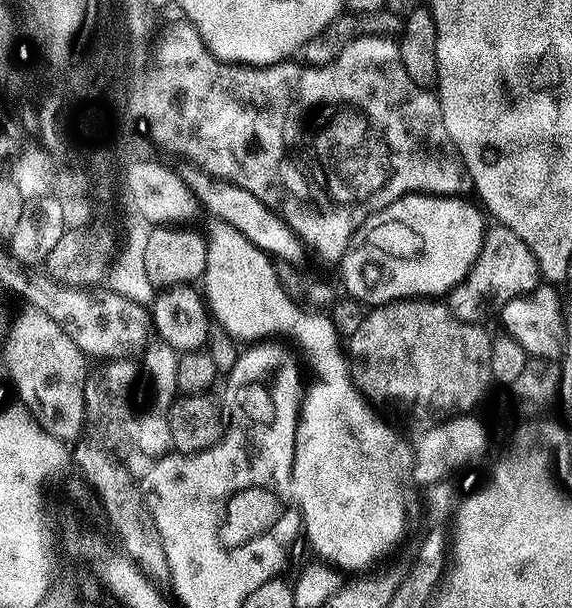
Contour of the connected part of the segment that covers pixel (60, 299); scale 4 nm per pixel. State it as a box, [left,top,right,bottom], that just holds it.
[25,271,154,361]

